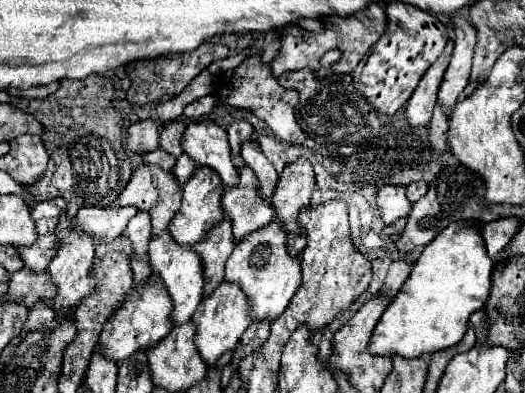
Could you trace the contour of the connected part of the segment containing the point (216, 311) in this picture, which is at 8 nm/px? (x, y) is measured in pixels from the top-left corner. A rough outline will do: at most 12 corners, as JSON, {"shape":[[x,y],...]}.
{"shape":[[223,282],[191,320],[207,364],[239,346],[249,322],[245,294]]}

